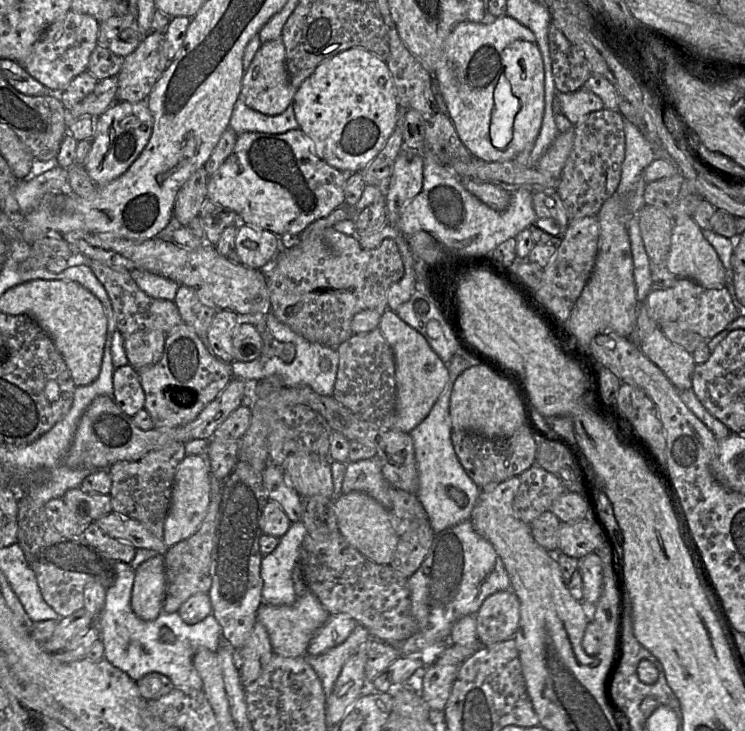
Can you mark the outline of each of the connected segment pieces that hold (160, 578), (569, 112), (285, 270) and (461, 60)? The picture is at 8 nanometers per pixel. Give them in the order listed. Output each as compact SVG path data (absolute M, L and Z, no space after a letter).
M156 555L143 562L135 572L131 607L144 621L155 620L162 612L166 594L164 555Z
M585 87L569 93L556 91L556 96L560 100L561 113L573 126L584 116L605 108L602 100Z
M334 227L311 232L306 239L290 249L280 249L266 273L271 312L283 324L309 342L337 348L354 333L351 322L355 314L374 310L381 315L387 308L387 291L404 274L403 262L397 245L385 239L375 249L363 249L359 238L338 232Z
M507 15L492 22L458 23L443 45L433 78L444 99L446 114L471 155L486 162L503 162L533 146L545 108L544 67L535 36L527 27Z

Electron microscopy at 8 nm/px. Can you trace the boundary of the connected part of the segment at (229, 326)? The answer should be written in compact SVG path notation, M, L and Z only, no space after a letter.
M231 311L215 314L208 332L208 348L221 361L231 364L233 356L233 331L239 324L239 316Z

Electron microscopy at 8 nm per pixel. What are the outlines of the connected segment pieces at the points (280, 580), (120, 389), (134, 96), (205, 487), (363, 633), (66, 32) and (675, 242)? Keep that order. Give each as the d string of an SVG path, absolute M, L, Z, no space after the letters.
M302 521L293 522L276 549L263 557L262 603L291 605L296 600L292 574L299 565L300 548L307 534Z
M131 365L115 369L113 374L112 398L117 406L128 416L133 417L144 408L145 393L137 370Z
M149 32L131 54L123 58L117 75L118 102L147 100L170 61L165 51L165 32Z
M185 457L175 476L172 500L164 525L163 541L169 548L193 536L199 530L211 501L211 488L212 477L206 457Z
M358 624L350 636L340 645L319 655L307 653L302 657L315 670L327 697L332 692L334 684L348 658L362 642L370 641L370 638L367 629Z
M70 10L63 19L51 25L41 35L22 66L49 91L59 94L73 79L88 71L90 56L99 45L99 28L100 23L94 17Z
M680 216L673 220L670 250L664 265L678 278L687 278L709 288L724 287L726 270L715 249L704 238L701 228L691 216Z

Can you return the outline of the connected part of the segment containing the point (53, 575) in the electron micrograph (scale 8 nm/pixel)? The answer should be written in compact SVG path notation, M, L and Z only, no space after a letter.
M26 494L18 498L17 522L17 542L35 573L44 600L60 617L70 616L84 607L84 588L87 584L97 582L105 589L113 585L116 561L83 535L66 536L58 532L49 521L44 505L36 503Z

